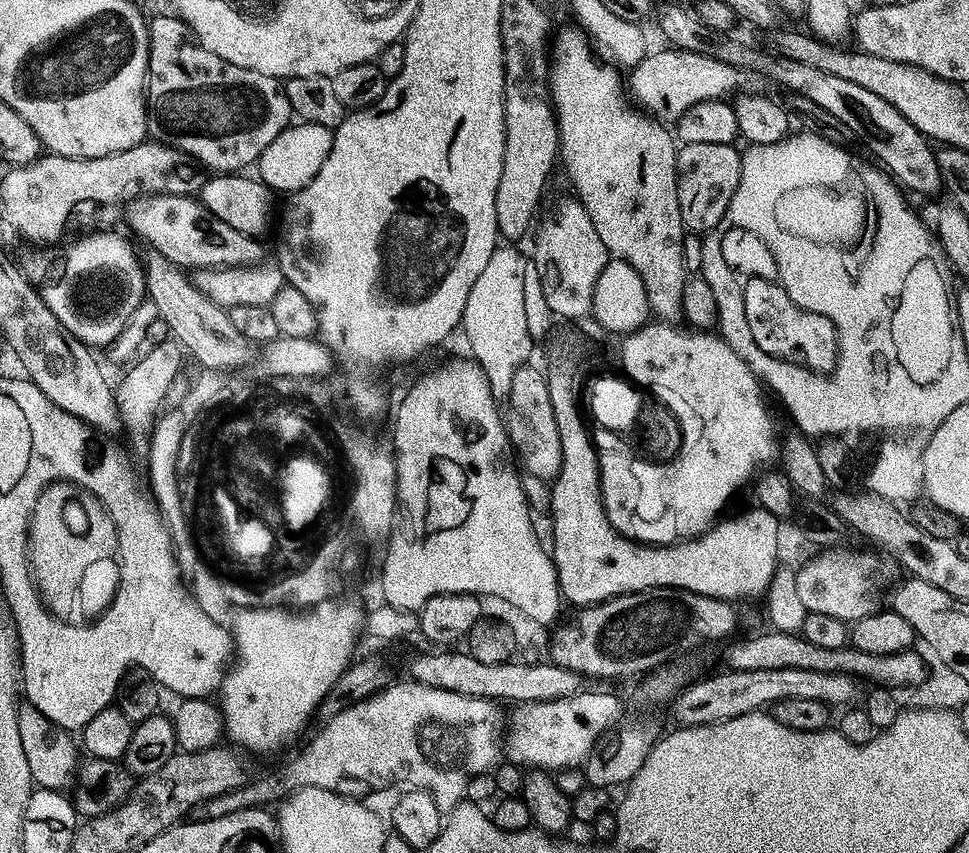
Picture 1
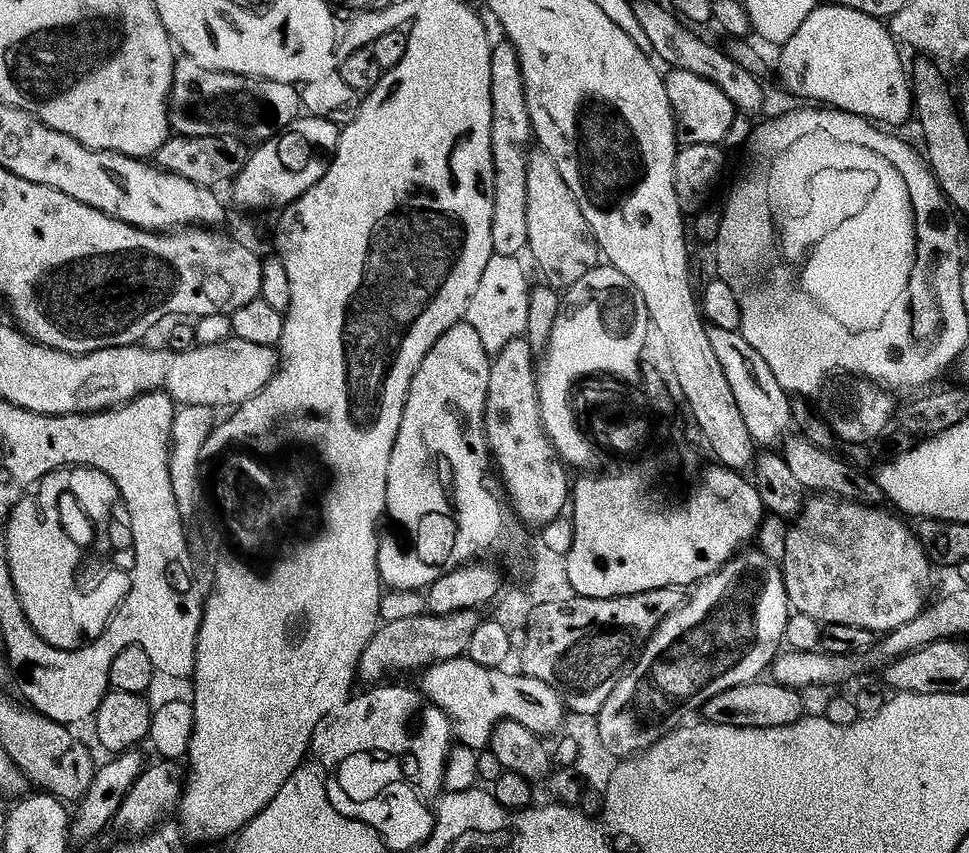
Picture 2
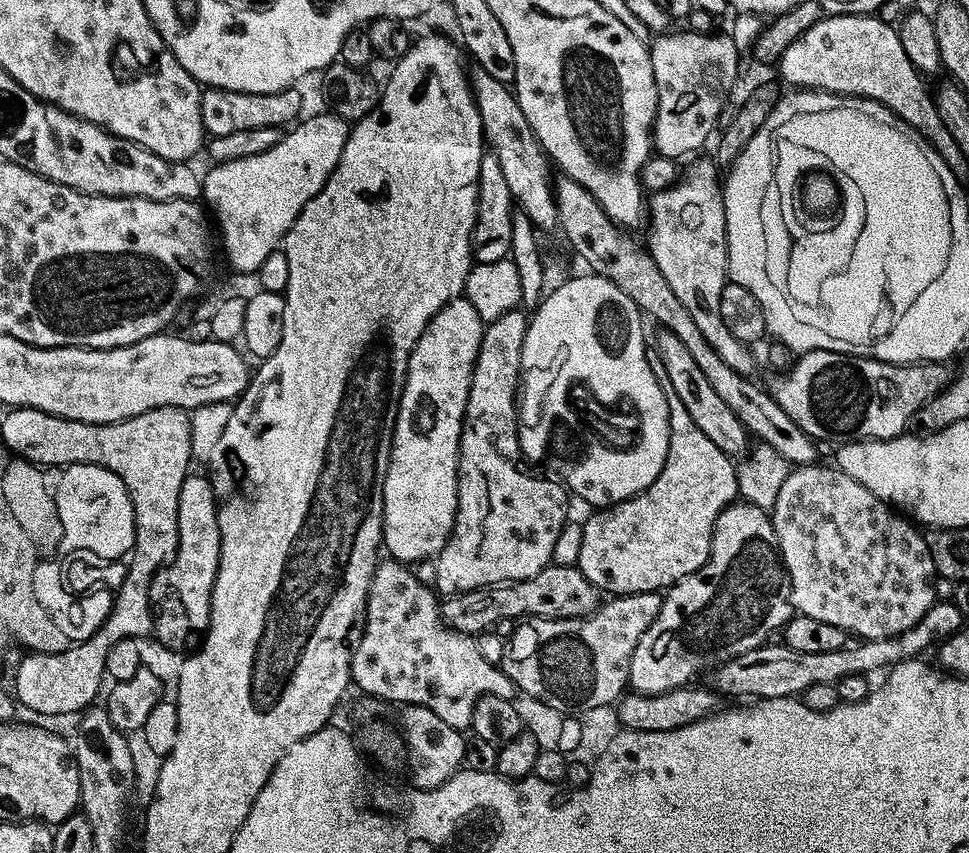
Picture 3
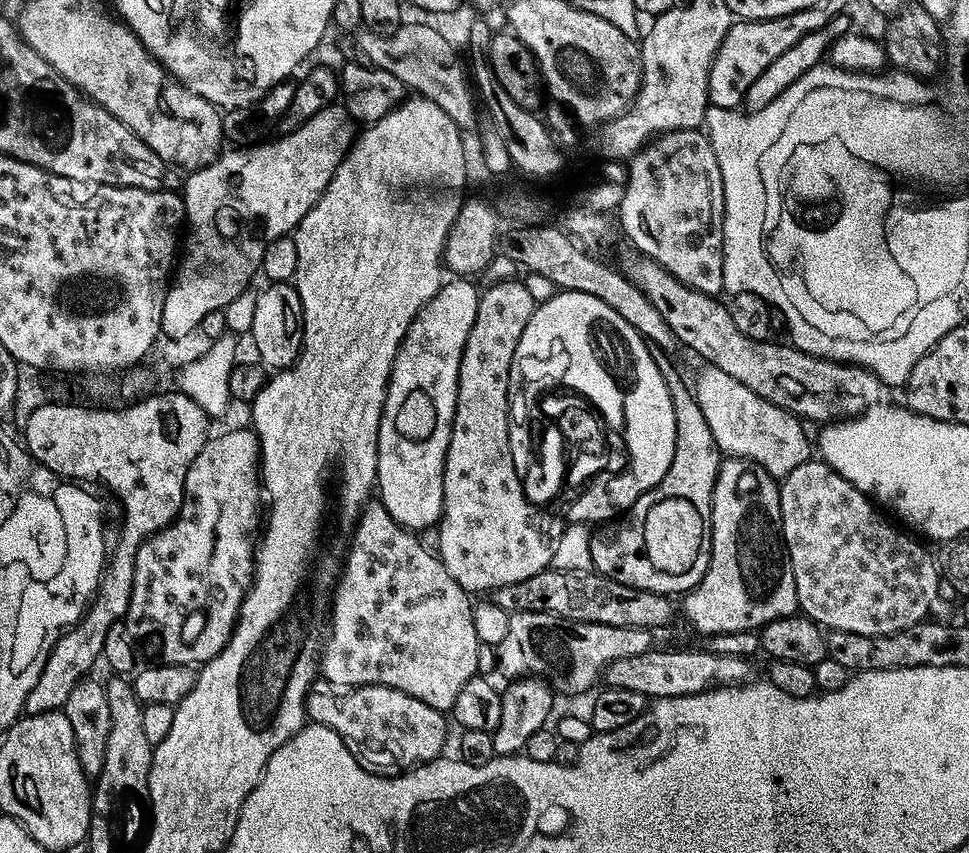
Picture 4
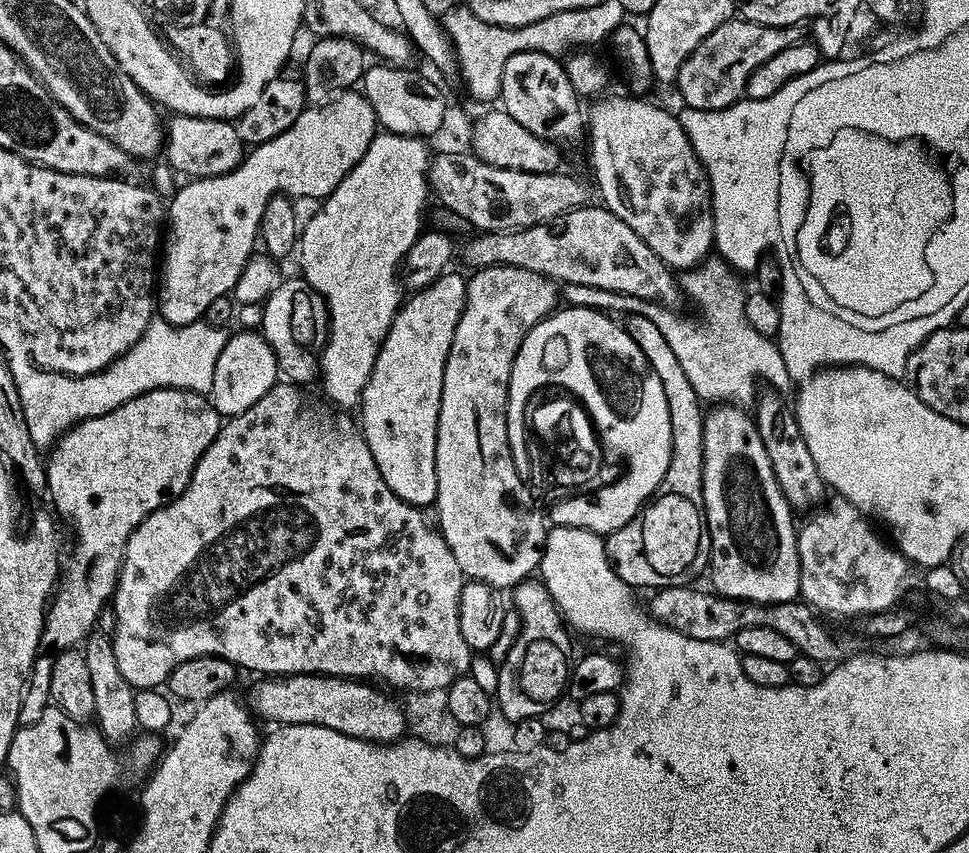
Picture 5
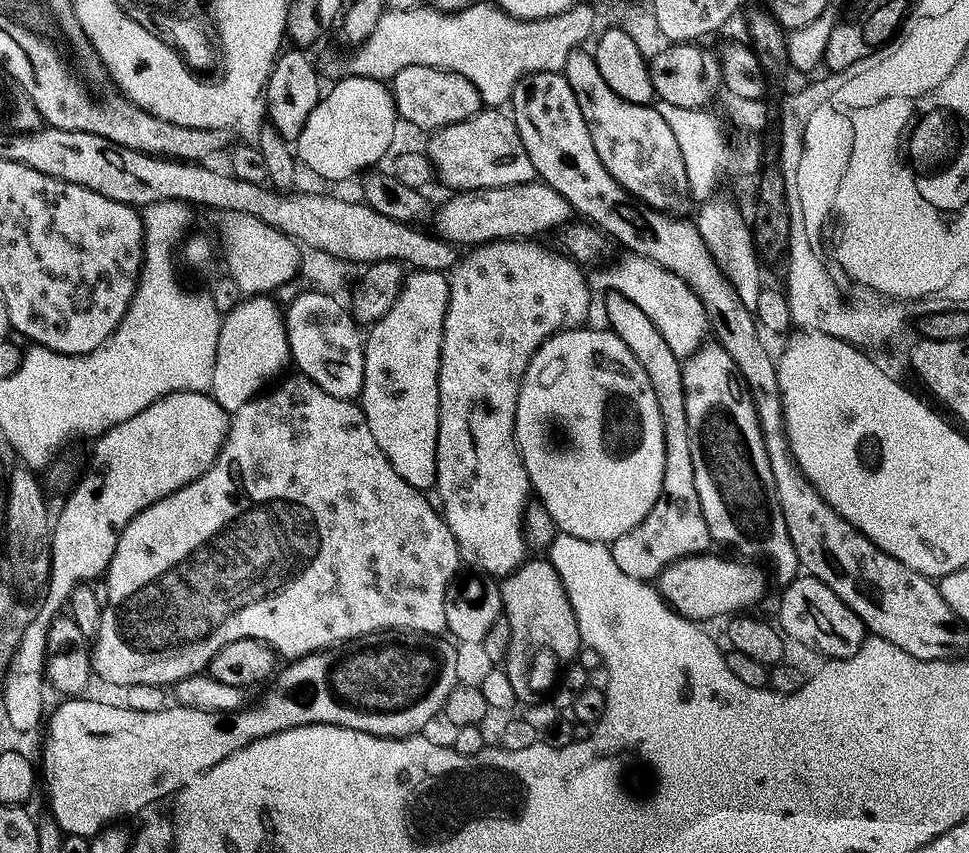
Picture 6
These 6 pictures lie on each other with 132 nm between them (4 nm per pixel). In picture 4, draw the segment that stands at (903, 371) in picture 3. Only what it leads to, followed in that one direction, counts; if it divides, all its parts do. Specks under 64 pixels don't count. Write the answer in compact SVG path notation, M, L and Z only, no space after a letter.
M673 275L660 276L660 304L655 308L662 314L665 322L677 341L698 354L707 365L725 371L726 374L738 380L759 397L779 408L786 409L792 415L802 420L812 420L829 424L841 420L855 419L862 413L883 403L887 397L887 385L884 381L860 365L846 364L841 361L826 360L823 357L812 356L799 348L787 344L776 344L774 340L758 340L746 337L734 324L727 305L718 302L719 299L695 291L685 286Z

